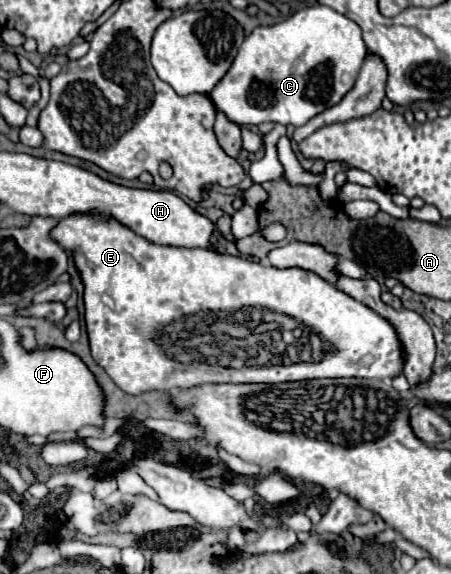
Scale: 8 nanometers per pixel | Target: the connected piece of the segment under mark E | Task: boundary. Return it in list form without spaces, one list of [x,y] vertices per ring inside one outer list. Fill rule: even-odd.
[[[99,212],[61,218],[51,230],[51,238],[73,254],[75,268],[81,274],[91,356],[105,368],[111,380],[131,396],[151,390],[167,392],[173,388],[195,388],[219,382],[277,384],[341,376],[393,378],[403,368],[403,350],[393,326],[365,304],[353,300],[321,276],[315,276],[315,272],[303,268],[281,270],[205,248],[187,250],[159,246],[131,232],[131,228],[119,224],[115,218],[99,216]],[[207,312],[217,316],[217,324],[207,322]],[[303,324],[315,328],[315,332],[331,344],[331,352],[323,352],[323,360],[303,364],[299,338],[307,338],[307,342],[309,338],[317,338],[313,334],[305,336],[309,330],[303,330]]]

